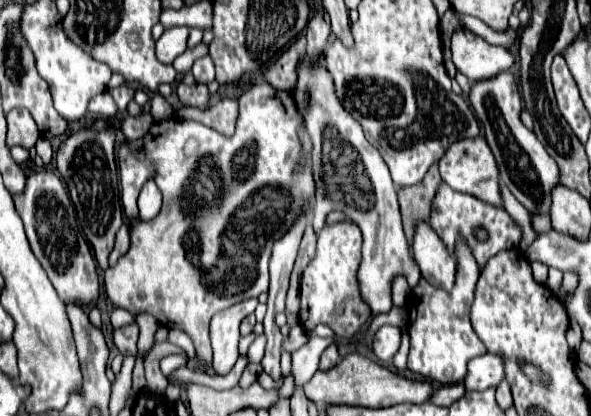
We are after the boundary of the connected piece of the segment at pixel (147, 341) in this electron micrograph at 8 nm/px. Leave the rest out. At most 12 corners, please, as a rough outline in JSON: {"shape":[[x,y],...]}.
{"shape":[[138,314],[138,354],[154,344],[158,320],[152,314]]}

